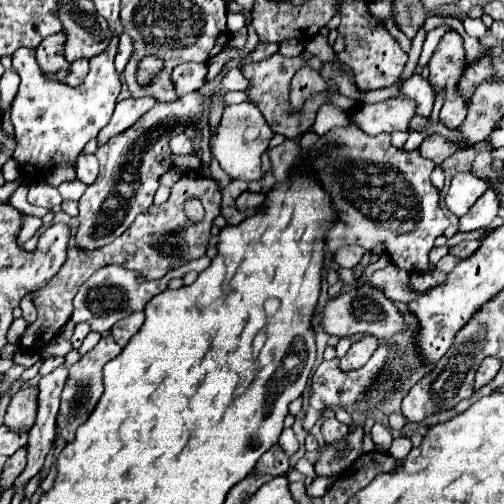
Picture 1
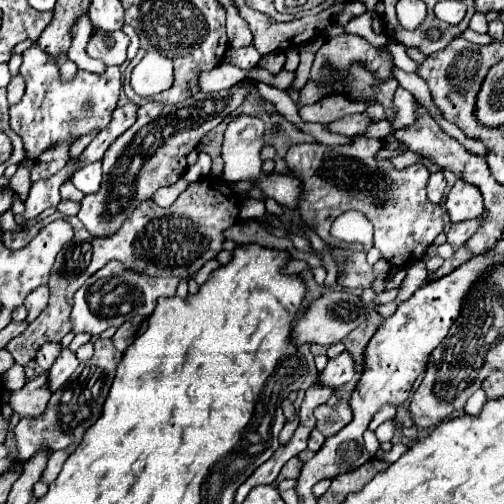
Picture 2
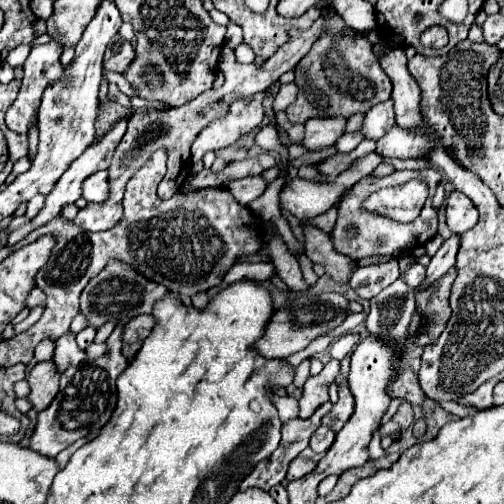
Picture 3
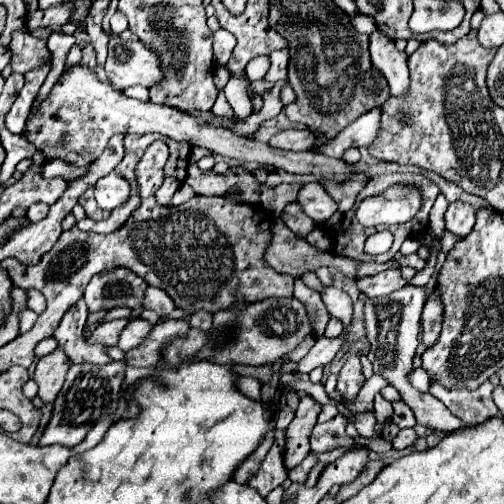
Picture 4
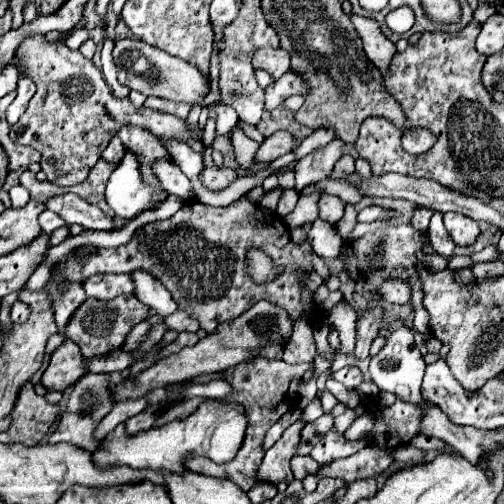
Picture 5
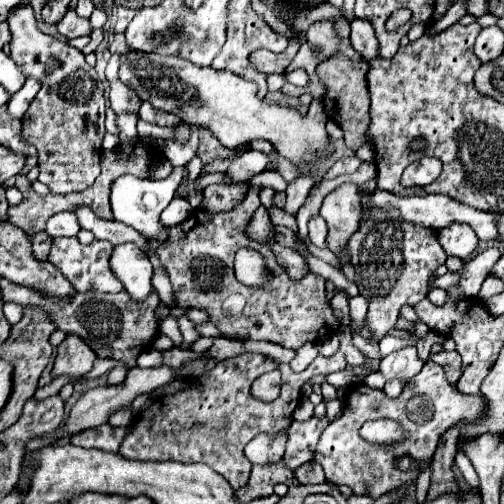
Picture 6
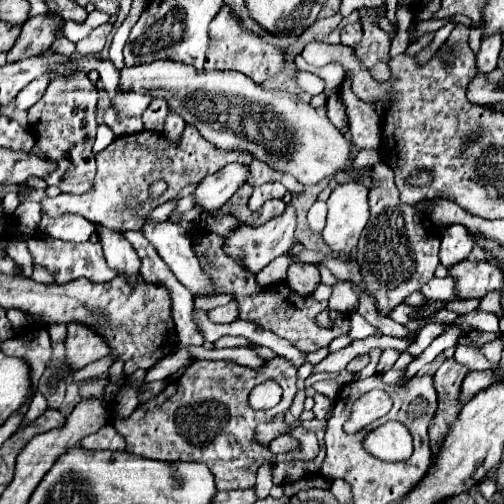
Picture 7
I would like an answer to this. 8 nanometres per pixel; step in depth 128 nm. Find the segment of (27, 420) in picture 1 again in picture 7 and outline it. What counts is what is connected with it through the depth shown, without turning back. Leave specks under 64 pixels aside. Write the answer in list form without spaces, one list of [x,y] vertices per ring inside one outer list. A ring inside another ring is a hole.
[[[68,324],[68,338],[64,346],[64,366],[68,370],[80,370],[110,354],[110,348],[100,342],[100,336],[96,336],[90,328],[84,328],[82,324]]]

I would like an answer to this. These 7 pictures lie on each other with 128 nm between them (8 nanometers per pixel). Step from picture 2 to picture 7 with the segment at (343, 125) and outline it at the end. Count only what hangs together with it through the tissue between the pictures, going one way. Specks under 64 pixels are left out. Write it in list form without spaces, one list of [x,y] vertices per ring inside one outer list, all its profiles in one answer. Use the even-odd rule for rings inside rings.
[[[228,164],[212,176],[206,176],[194,190],[194,202],[206,210],[218,210],[250,176],[248,164]]]

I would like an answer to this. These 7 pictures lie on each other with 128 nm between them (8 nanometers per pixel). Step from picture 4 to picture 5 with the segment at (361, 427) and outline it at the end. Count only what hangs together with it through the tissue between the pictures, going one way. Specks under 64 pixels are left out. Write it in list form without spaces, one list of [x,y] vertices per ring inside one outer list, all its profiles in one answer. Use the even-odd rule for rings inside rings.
[[[348,410],[348,412],[344,412],[342,416],[336,416],[336,418],[334,418],[334,428],[344,434],[344,432],[352,426],[352,422],[354,422],[356,418],[358,418],[356,412],[354,412],[354,410]]]

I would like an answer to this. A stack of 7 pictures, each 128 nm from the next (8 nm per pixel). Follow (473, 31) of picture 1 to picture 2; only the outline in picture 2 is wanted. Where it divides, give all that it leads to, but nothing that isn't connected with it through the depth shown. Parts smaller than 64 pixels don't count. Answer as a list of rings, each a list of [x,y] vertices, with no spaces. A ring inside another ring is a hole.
[[[476,12],[476,14],[470,18],[468,28],[474,30],[474,32],[478,32],[478,34],[486,34],[486,32],[488,32],[488,22],[486,22],[484,14],[478,14],[478,12]]]

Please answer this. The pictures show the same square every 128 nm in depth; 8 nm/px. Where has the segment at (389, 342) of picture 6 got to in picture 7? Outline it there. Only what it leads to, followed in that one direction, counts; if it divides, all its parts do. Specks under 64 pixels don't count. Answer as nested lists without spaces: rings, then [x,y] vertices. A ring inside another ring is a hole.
[[[426,324],[426,326],[418,332],[418,336],[416,336],[416,340],[412,342],[412,346],[406,348],[406,352],[412,354],[412,356],[418,356],[418,354],[424,352],[424,350],[428,348],[428,344],[430,344],[436,336],[440,336],[442,332],[444,332],[444,326],[442,326],[442,324]]]

